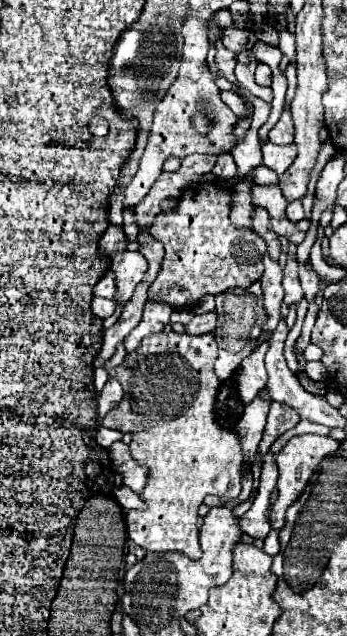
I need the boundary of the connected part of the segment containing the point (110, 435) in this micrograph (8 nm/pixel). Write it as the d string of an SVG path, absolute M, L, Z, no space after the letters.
M98 427L98 435L96 435L96 441L98 441L98 445L102 445L102 447L106 447L106 449L110 449L112 447L112 443L116 443L116 441L120 441L122 439L122 431L116 431L116 429L106 429L106 427Z

